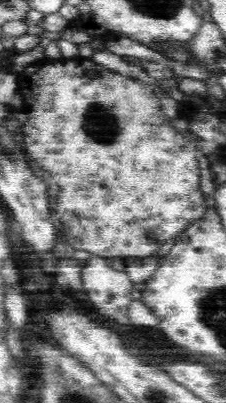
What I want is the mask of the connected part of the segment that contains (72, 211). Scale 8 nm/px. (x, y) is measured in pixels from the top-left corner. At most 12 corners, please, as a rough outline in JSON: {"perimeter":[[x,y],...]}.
{"perimeter":[[91,58],[16,75],[69,245],[150,257],[205,214],[195,144]]}

